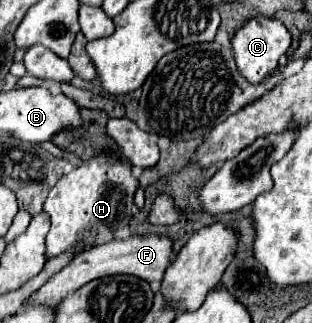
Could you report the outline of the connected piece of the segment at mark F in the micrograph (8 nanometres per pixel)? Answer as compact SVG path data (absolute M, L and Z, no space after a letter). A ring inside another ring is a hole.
M132 235L128 239L114 239L114 241L104 243L100 247L90 247L90 249L78 253L74 257L72 265L66 265L60 273L56 273L56 277L52 277L46 285L40 287L40 291L36 291L27 300L29 303L56 305L60 299L66 297L66 293L72 293L72 291L80 289L82 285L90 283L92 279L110 277L110 275L118 275L118 273L136 275L136 277L140 277L148 283L162 281L164 271L168 269L168 265L176 257L174 251L172 251L172 245L174 245L174 241L166 235Z

